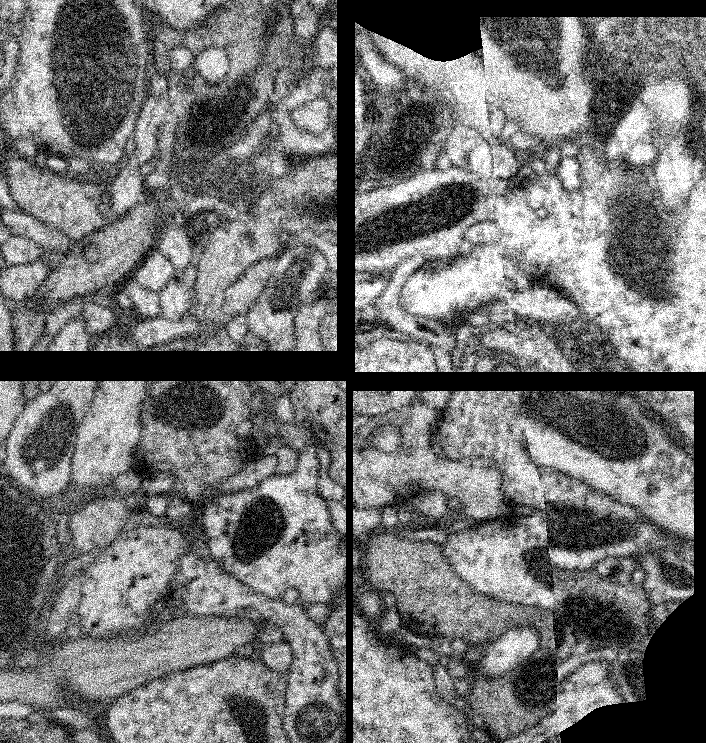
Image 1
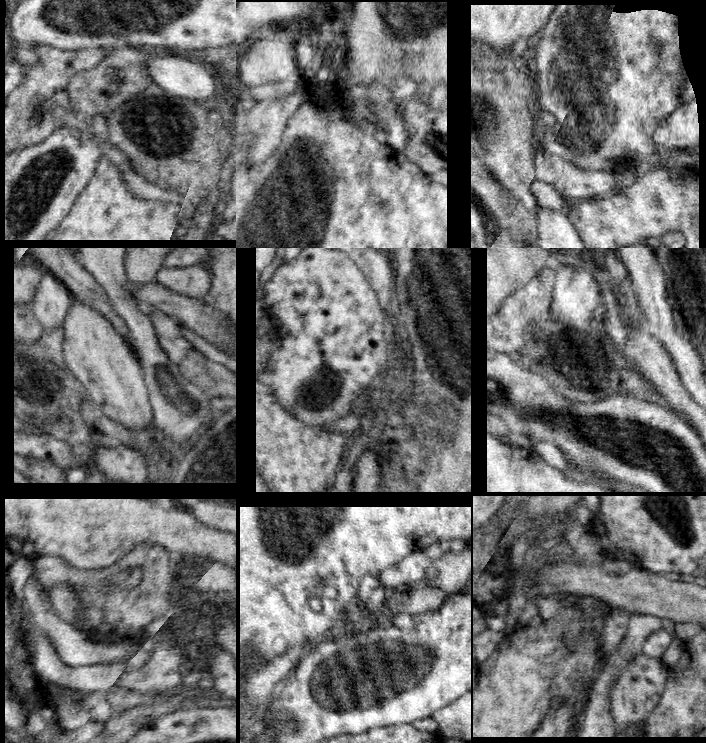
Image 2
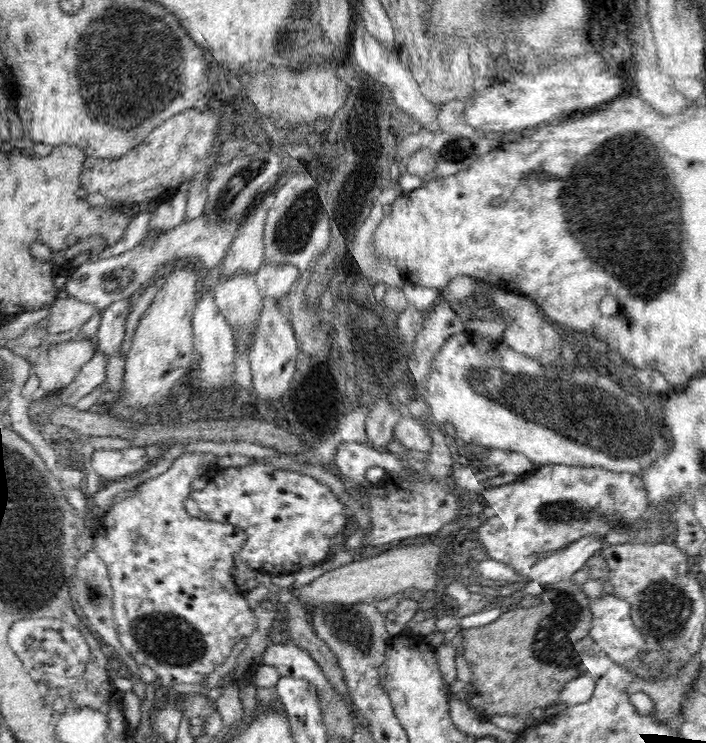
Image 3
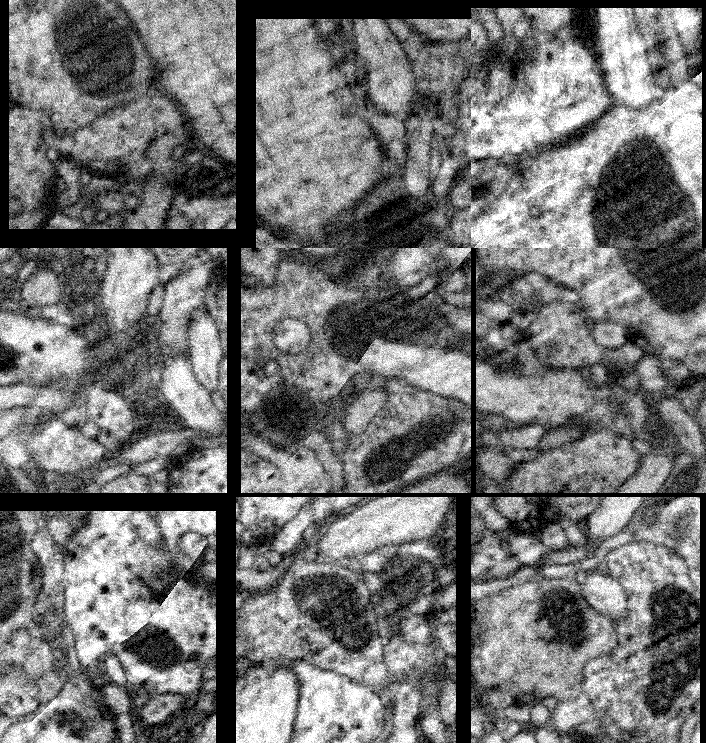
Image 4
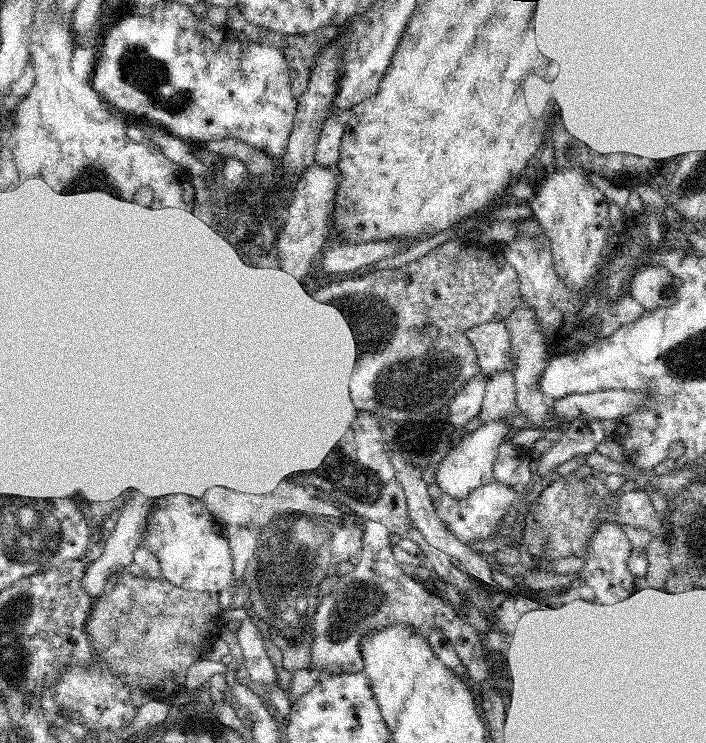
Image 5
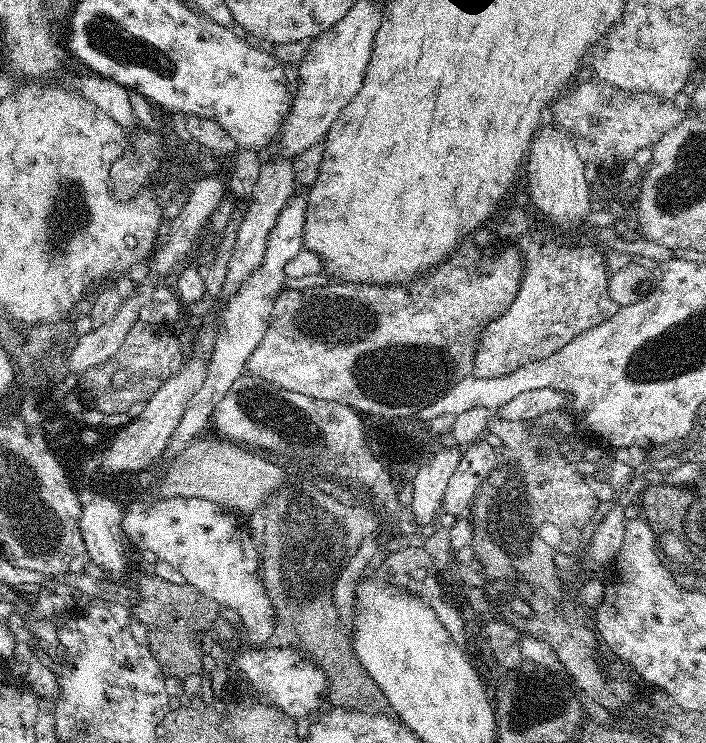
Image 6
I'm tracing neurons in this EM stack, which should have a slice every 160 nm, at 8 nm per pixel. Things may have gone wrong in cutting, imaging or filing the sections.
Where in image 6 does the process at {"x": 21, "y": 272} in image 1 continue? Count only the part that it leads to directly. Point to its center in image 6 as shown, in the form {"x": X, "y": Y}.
{"x": 629, "y": 285}

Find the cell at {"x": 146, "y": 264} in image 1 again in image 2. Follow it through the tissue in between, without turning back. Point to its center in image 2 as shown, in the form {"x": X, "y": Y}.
{"x": 52, "y": 298}

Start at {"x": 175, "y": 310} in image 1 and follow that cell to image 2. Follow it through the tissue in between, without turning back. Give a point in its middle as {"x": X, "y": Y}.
{"x": 18, "y": 322}

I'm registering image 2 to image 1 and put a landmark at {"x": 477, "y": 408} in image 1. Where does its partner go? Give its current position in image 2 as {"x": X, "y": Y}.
{"x": 458, "y": 628}

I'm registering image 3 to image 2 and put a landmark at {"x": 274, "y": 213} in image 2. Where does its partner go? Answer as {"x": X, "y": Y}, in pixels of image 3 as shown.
{"x": 642, "y": 198}

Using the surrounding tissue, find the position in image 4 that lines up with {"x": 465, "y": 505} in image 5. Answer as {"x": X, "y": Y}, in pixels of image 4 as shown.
{"x": 278, "y": 482}

